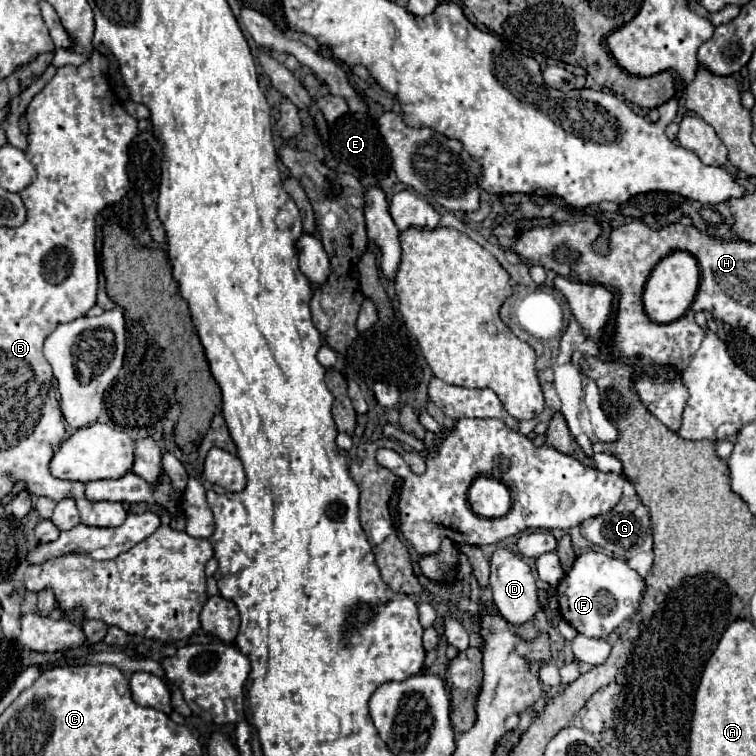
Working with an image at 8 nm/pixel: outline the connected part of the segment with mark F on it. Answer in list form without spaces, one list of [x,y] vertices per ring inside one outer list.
[[[588,551],[576,557],[572,569],[558,585],[560,613],[578,633],[606,639],[618,625],[628,621],[638,611],[644,587],[644,579],[624,559]]]

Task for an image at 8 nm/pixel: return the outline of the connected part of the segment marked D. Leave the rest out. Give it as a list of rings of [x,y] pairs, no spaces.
[[[496,549],[490,559],[490,587],[494,593],[494,605],[502,613],[502,617],[512,625],[522,625],[534,619],[538,611],[538,595],[536,595],[536,579],[532,575],[530,565],[524,561],[522,555],[512,553],[510,549]]]

